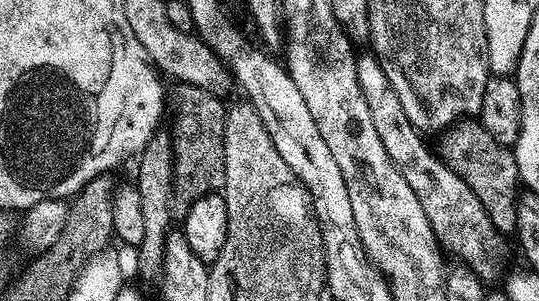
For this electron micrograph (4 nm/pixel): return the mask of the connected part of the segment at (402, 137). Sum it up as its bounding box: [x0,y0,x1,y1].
[355,55,503,282]

